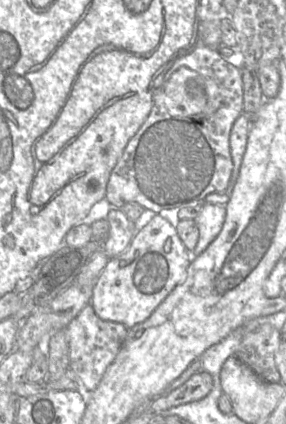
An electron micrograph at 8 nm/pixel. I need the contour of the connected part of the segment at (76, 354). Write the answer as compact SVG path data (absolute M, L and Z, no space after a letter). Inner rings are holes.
M89 303L65 330L69 347L70 369L80 377L86 389L93 392L122 348L129 329L121 323L100 319Z

